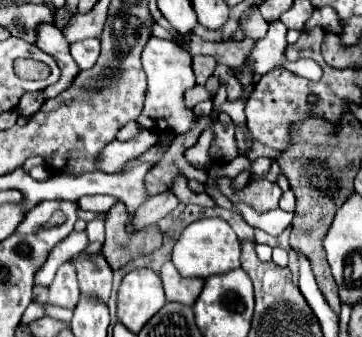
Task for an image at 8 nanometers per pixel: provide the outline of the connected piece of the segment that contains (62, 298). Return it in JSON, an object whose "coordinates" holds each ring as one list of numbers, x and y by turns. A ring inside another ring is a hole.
{"coordinates":[[71,262,63,264,59,268,53,284,49,286,49,298,47,304,61,306,61,308,75,308,79,302,79,284,77,284,77,272]]}

